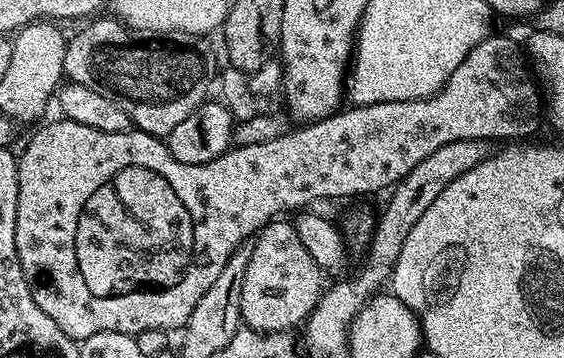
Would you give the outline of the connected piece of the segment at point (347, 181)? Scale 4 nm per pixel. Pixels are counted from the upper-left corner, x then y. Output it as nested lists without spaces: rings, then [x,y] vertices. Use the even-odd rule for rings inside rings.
[[[497,32],[491,33],[476,48],[467,52],[466,58],[456,68],[456,72],[450,74],[450,79],[429,98],[409,98],[399,102],[381,102],[380,104],[368,104],[367,106],[347,105],[337,112],[329,114],[327,118],[319,118],[309,124],[303,125],[303,130],[287,129],[285,134],[260,144],[248,144],[247,146],[235,145],[233,148],[220,155],[216,160],[201,166],[200,164],[180,164],[168,152],[165,141],[154,137],[153,134],[145,134],[143,130],[131,128],[120,132],[104,132],[87,125],[74,123],[73,120],[63,117],[60,122],[50,122],[47,126],[39,125],[34,135],[26,142],[22,154],[18,159],[18,203],[16,204],[16,252],[20,256],[20,264],[26,273],[26,279],[30,281],[30,291],[40,304],[40,308],[51,320],[60,327],[69,338],[81,340],[88,336],[96,336],[96,332],[124,332],[136,335],[144,332],[144,328],[160,328],[167,332],[181,331],[183,326],[192,315],[192,310],[199,303],[208,288],[215,283],[216,278],[228,263],[229,257],[236,252],[248,239],[251,239],[267,222],[277,219],[282,209],[297,211],[306,208],[309,202],[318,202],[321,198],[354,198],[357,194],[374,194],[377,190],[389,191],[397,186],[424,156],[432,156],[436,148],[444,148],[444,144],[456,140],[480,140],[488,138],[514,138],[510,140],[526,140],[529,134],[534,134],[544,124],[544,98],[540,93],[539,83],[528,65],[527,55],[523,47],[517,46],[510,38],[505,38]],[[70,182],[108,182],[104,188],[100,188],[88,202],[78,230],[78,246],[70,246],[70,240],[74,236],[74,216],[76,216],[76,204],[70,202]]]

